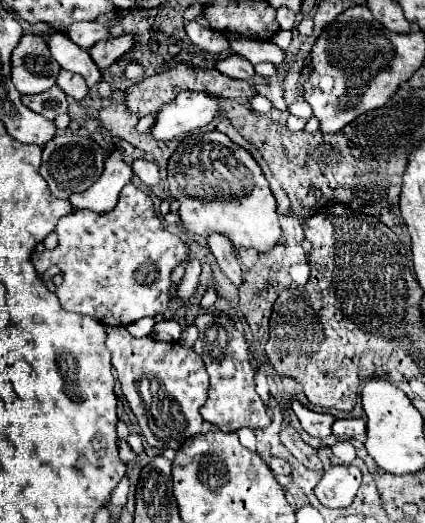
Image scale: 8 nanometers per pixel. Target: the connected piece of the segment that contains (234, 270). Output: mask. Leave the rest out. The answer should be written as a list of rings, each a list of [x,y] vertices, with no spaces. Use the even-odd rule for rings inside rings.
[[[210,235],[208,237],[208,247],[212,249],[212,255],[216,257],[220,269],[224,271],[224,275],[236,285],[242,285],[242,271],[240,271],[240,263],[236,259],[234,247],[232,243],[228,243],[228,239],[224,239],[222,235]]]

